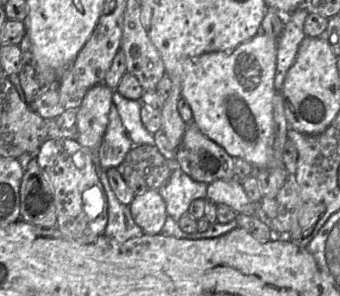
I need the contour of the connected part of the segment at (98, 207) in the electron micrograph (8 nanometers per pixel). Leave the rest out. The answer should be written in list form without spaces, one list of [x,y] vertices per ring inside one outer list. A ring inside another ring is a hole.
[[[48,138],[36,154],[37,162],[52,185],[57,228],[69,239],[92,244],[105,232],[107,196],[97,170],[99,156],[73,138]]]

